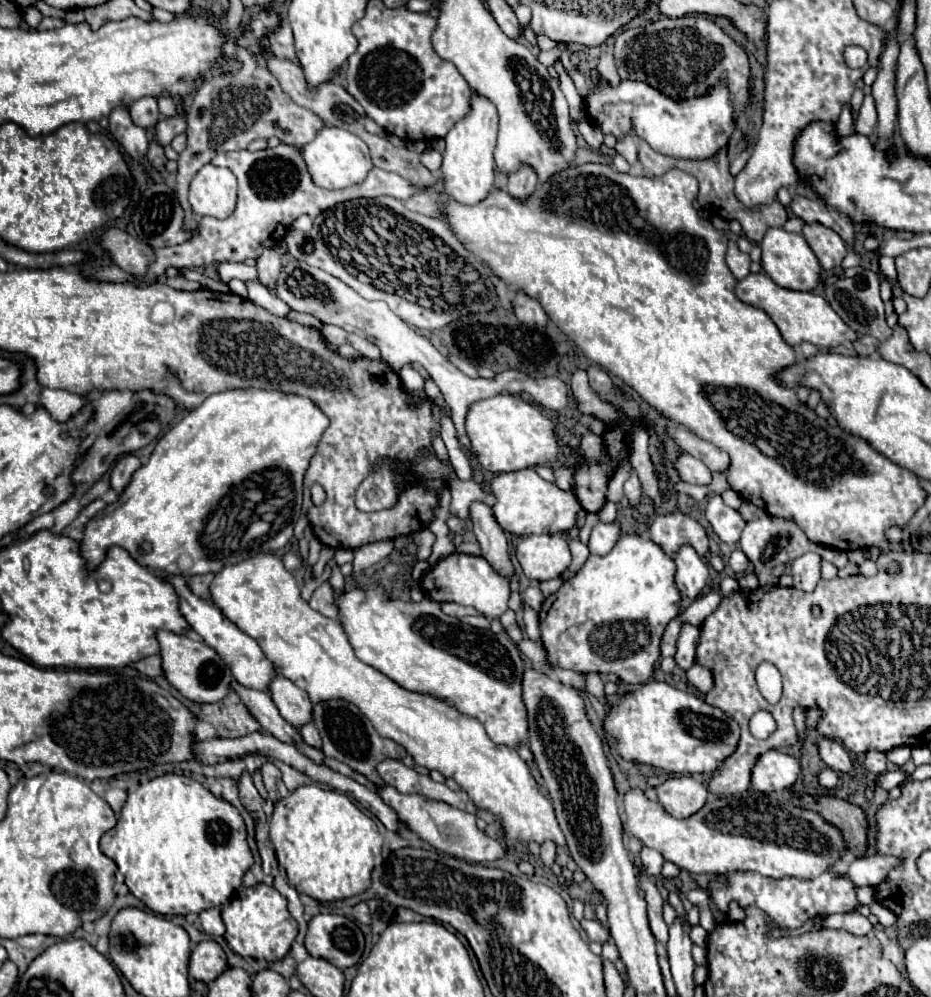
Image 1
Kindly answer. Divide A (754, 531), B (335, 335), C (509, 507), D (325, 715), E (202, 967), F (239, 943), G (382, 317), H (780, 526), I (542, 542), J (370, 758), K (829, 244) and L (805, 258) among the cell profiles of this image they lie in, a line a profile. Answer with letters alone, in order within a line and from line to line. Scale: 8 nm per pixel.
A H
B
C
D J
E
F
G
I
K
L

